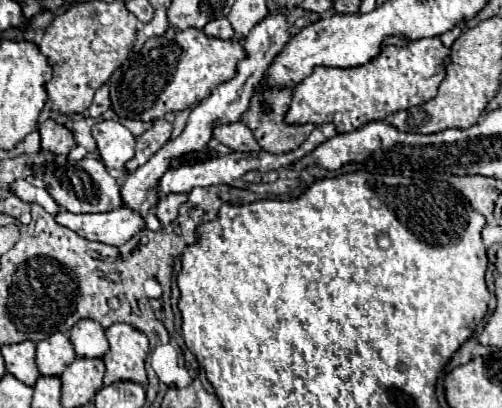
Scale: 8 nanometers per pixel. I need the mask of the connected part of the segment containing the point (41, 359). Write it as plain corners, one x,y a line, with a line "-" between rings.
60,331
36,345
36,365
42,375
60,375
72,359
76,359
74,347

